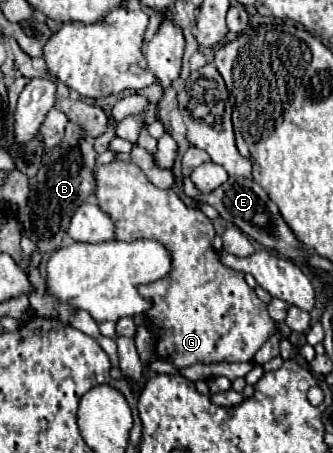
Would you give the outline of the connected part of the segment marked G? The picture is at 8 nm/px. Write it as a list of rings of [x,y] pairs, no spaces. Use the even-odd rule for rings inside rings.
[[[113,161],[109,165],[99,165],[99,197],[101,209],[113,217],[117,225],[115,237],[119,241],[135,241],[135,239],[157,239],[173,253],[173,277],[169,281],[157,281],[157,285],[147,285],[141,289],[145,297],[153,301],[147,313],[147,325],[157,333],[157,355],[163,361],[173,363],[183,369],[195,363],[241,363],[253,361],[255,353],[265,345],[269,335],[275,329],[273,319],[267,313],[267,305],[259,301],[255,291],[245,283],[245,273],[225,267],[219,255],[213,249],[213,223],[197,209],[187,207],[173,189],[157,189],[143,171],[133,163]]]

